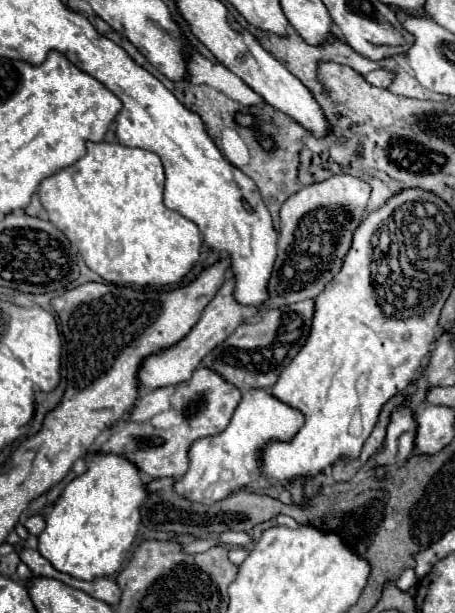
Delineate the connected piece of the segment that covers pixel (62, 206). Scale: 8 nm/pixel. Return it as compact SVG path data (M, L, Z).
M87 142L87 154L75 164L61 168L39 184L39 200L49 214L49 222L57 226L69 242L75 244L85 264L105 282L155 284L155 287L177 284L193 268L201 250L201 232L195 222L187 220L163 204L165 174L157 154L143 148L127 148L119 142Z

